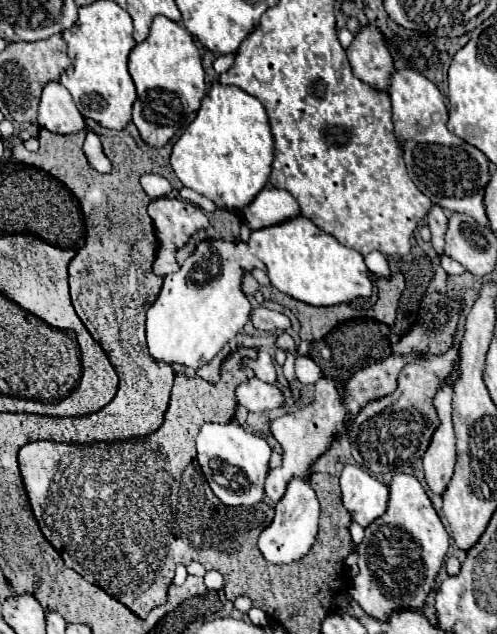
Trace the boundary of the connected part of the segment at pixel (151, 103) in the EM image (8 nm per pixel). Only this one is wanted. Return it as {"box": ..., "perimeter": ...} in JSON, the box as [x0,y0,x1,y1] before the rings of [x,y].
{"box":[129,16,207,148],"perimeter":[[[155,16],[149,36],[129,54],[129,74],[137,88],[133,122],[143,142],[153,148],[163,148],[179,128],[191,122],[201,106],[201,98],[207,92],[201,54],[193,36],[179,22]]]}

